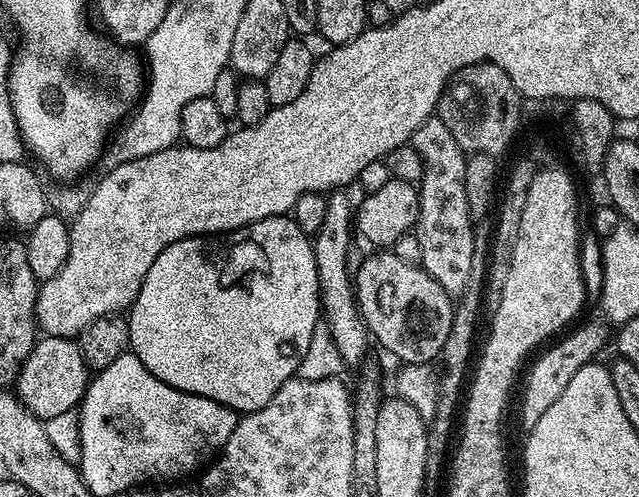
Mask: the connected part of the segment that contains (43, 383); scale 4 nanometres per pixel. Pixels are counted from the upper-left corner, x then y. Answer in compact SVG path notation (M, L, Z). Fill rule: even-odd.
M42 336L37 339L30 355L24 360L16 383L16 397L37 418L43 420L75 409L86 395L88 367L86 358L73 338L52 338Z

